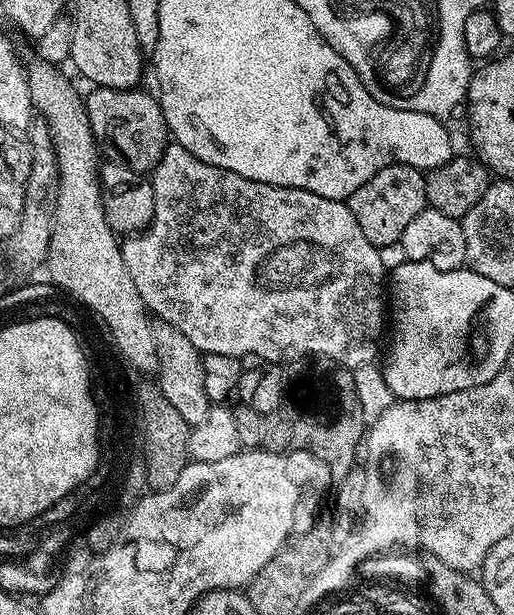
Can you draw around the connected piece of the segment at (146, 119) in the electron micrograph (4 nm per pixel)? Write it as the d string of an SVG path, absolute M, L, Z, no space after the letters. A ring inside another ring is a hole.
M108 87L90 88L91 92L86 92L85 102L87 105L87 116L91 131L95 134L96 140L103 141L107 138L111 142L111 147L116 151L118 158L132 167L134 171L140 173L150 173L154 171L155 166L161 161L169 142L169 132L165 113L161 109L158 98L147 91L140 89L109 89Z

